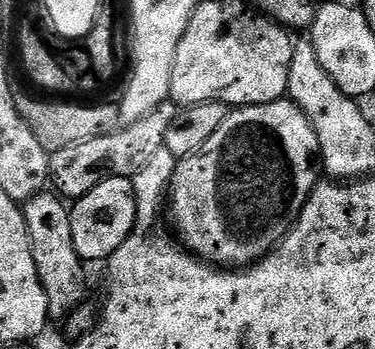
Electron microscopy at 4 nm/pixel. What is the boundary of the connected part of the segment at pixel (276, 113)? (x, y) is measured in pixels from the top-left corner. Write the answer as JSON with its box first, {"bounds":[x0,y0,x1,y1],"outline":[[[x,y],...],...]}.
{"bounds":[167,100,320,268],"outline":[[[282,100],[280,102],[259,104],[258,106],[243,106],[230,109],[229,114],[223,120],[223,124],[219,124],[219,128],[215,128],[211,140],[207,140],[207,144],[203,144],[203,148],[199,153],[192,154],[190,158],[180,159],[173,173],[171,201],[167,206],[167,214],[169,210],[170,216],[173,217],[173,226],[177,229],[178,235],[176,234],[176,237],[179,239],[180,245],[196,254],[198,258],[218,268],[248,268],[253,263],[266,258],[270,252],[277,249],[277,245],[282,242],[289,229],[297,223],[297,217],[301,215],[307,200],[311,196],[311,192],[317,187],[320,153],[319,136],[315,136],[315,128],[311,124],[311,120],[307,120],[304,112],[291,101]]]}

